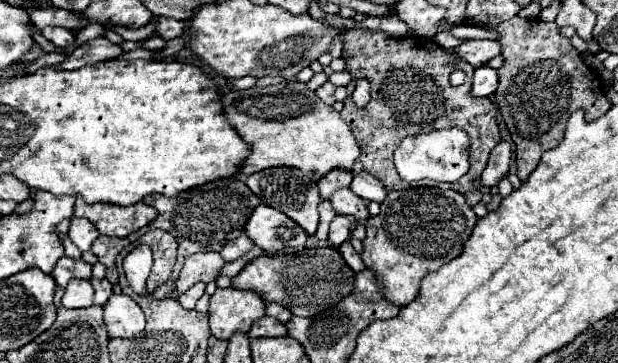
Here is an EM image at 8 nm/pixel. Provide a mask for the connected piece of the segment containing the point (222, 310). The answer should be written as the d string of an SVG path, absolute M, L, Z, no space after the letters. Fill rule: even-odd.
M219 288L209 300L211 334L221 340L229 340L235 332L247 334L261 316L265 316L265 302L249 290Z

